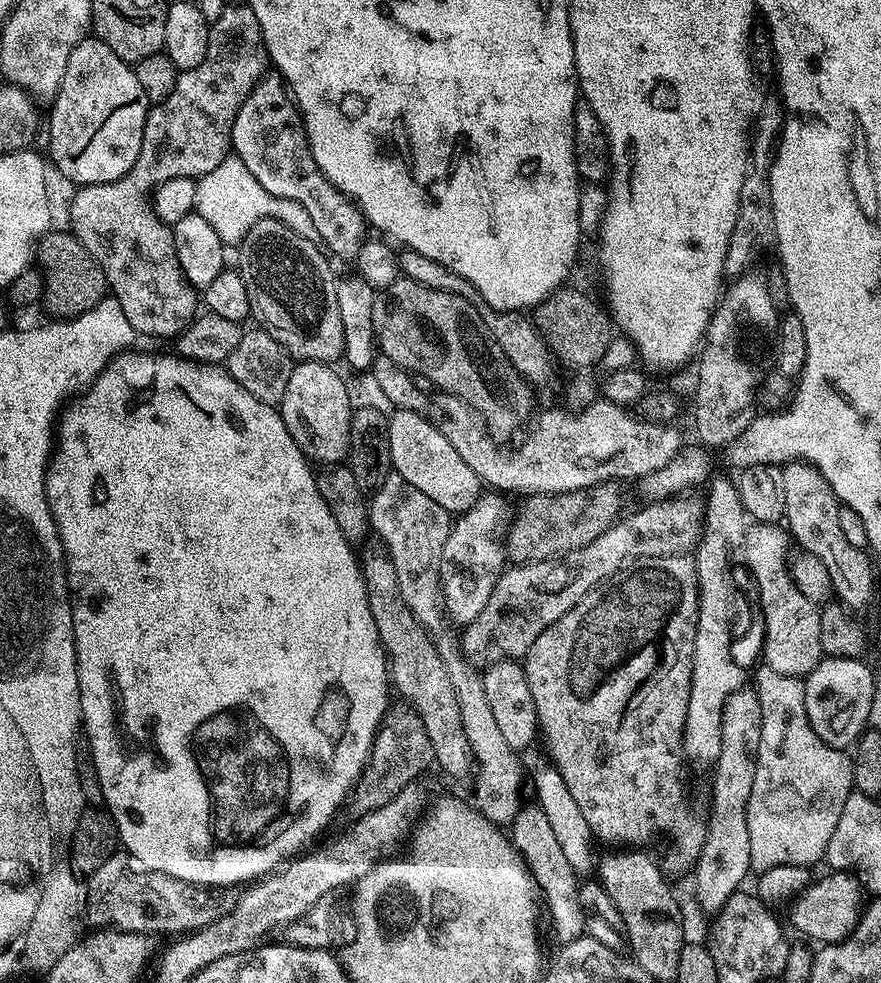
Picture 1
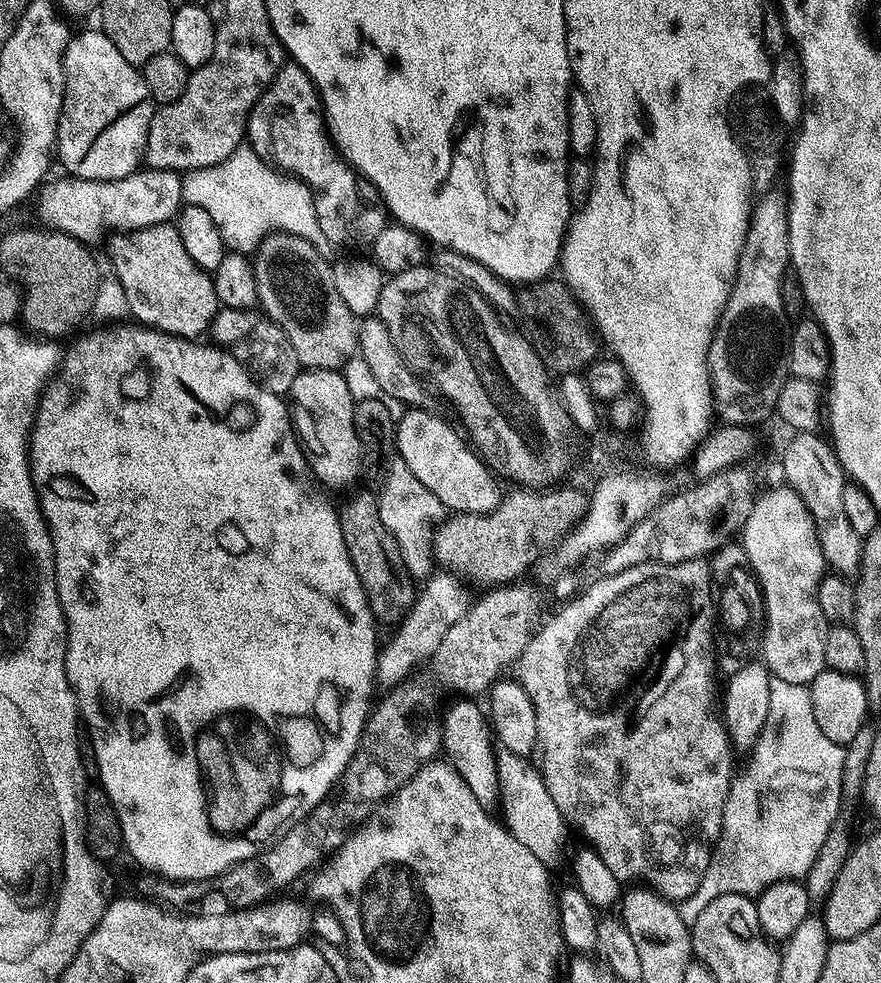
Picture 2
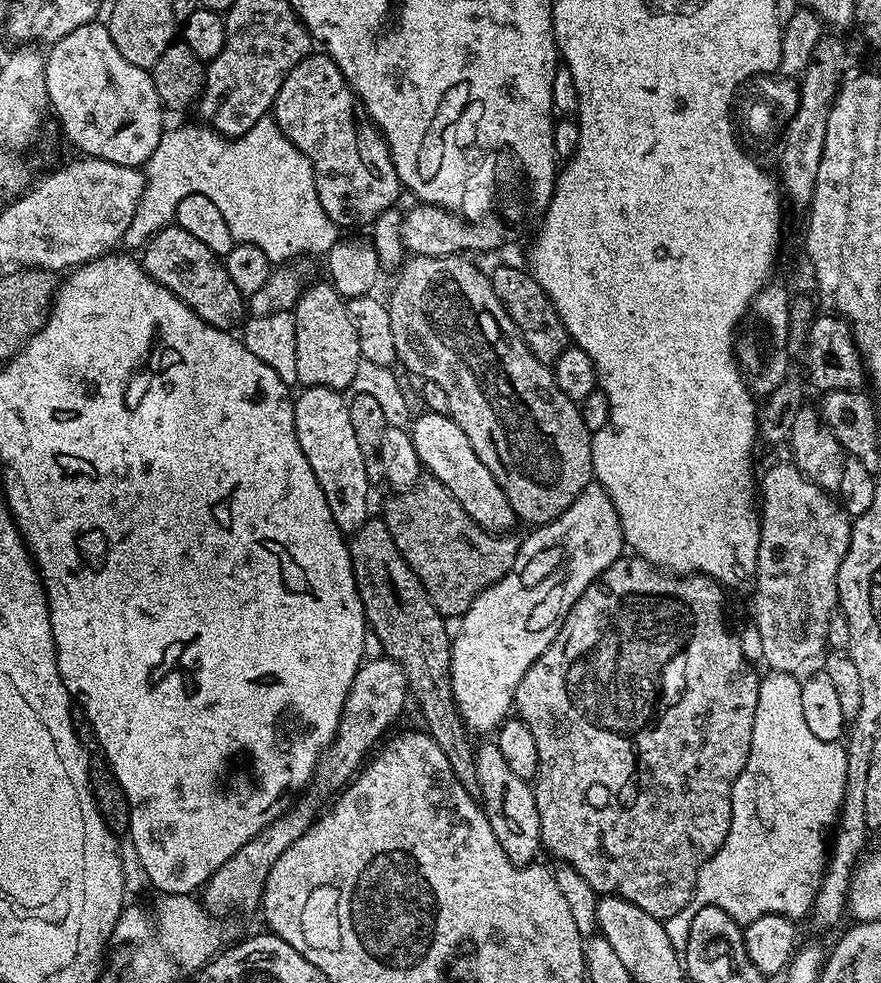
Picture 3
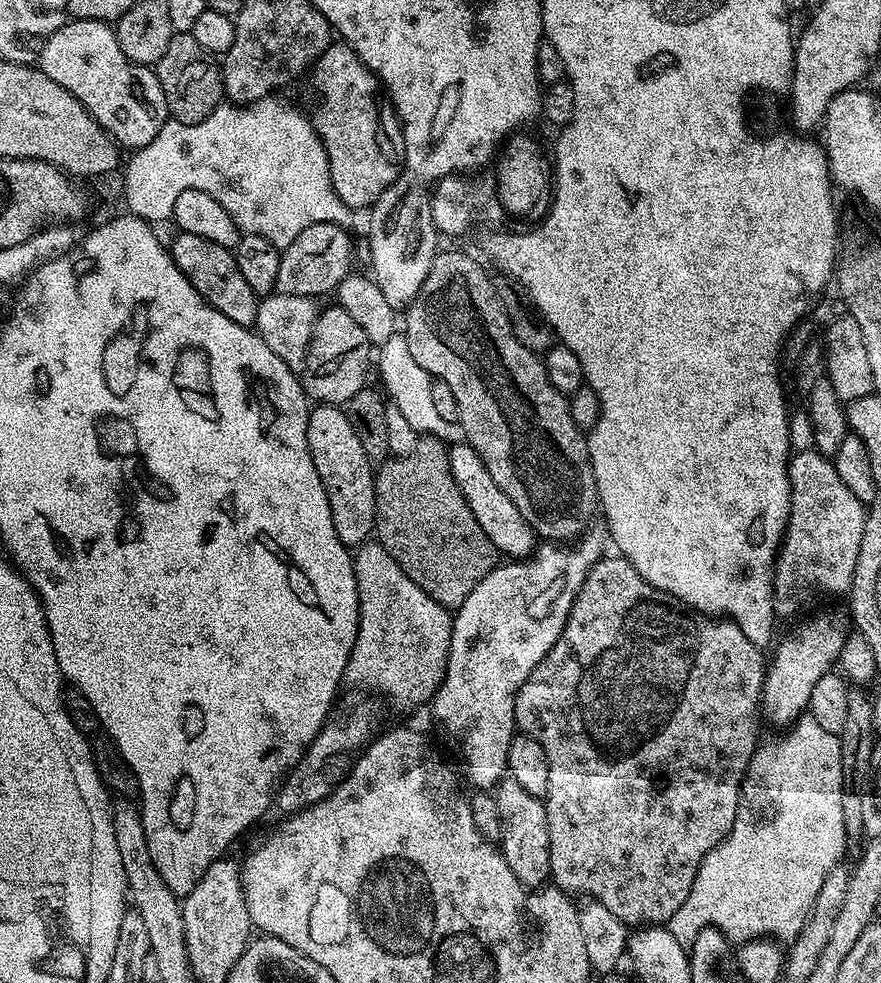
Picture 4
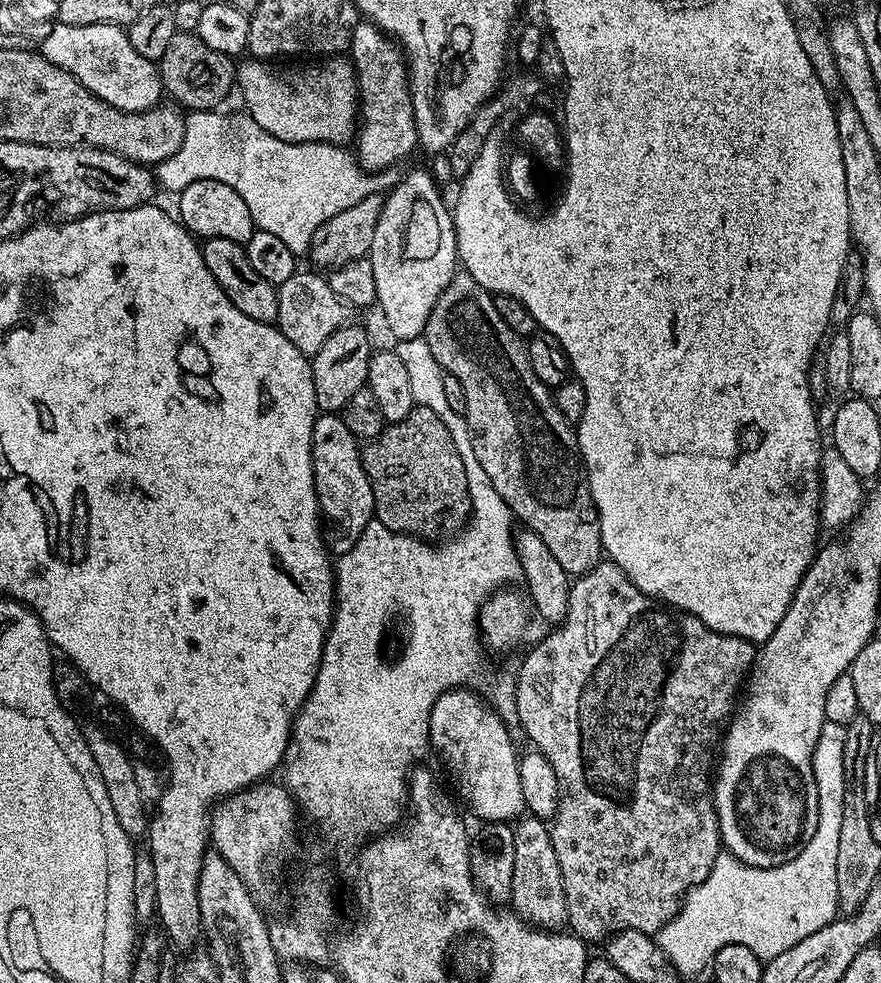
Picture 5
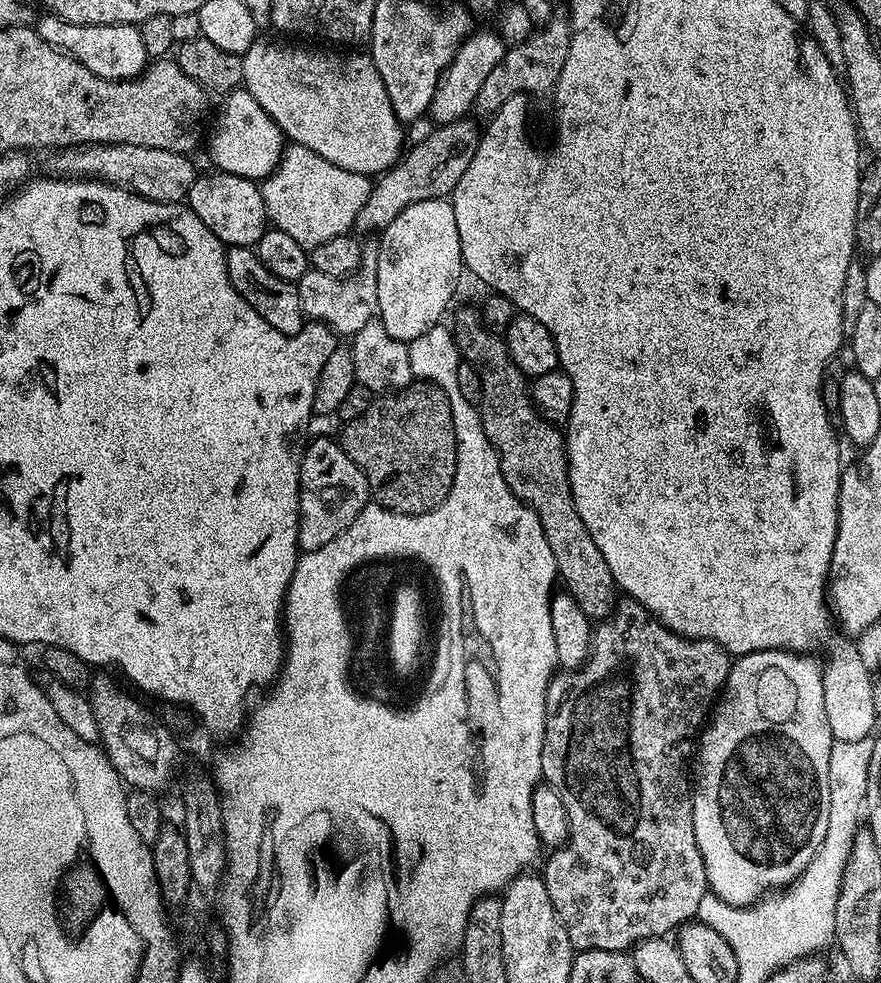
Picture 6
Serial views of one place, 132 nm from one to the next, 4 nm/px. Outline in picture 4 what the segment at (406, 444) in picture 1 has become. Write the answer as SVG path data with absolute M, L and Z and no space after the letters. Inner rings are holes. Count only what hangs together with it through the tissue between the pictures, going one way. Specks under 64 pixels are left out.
M467 442L453 443L448 448L448 465L454 474L454 482L458 482L458 490L462 490L462 494L470 506L470 514L474 514L478 526L482 526L486 538L490 538L490 542L494 542L497 553L501 557L511 558L513 561L520 561L524 557L530 556L538 545L536 532L530 526L530 522L526 522L526 518L522 518L518 506L514 506L514 502L510 502L510 498L506 498L506 494L502 494L498 482L494 482L494 478L490 478L490 470L486 470L482 458L478 458L475 450Z

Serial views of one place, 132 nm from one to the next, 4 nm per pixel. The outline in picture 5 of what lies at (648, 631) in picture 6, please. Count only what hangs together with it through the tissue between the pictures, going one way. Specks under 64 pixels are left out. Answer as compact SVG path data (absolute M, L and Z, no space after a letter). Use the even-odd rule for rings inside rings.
M601 562L596 565L594 570L590 570L584 576L577 576L571 581L572 589L570 590L570 602L566 610L566 618L563 624L553 627L552 632L545 638L541 644L536 644L524 656L524 661L520 664L520 673L515 673L514 679L516 682L516 717L518 724L524 727L524 732L533 740L535 751L541 752L546 758L546 762L550 762L550 766L554 766L554 774L558 774L558 782L560 783L560 805L556 811L554 819L550 824L552 833L552 841L554 842L554 854L558 854L558 870L562 870L562 886L566 890L566 910L568 918L566 921L567 927L571 929L575 935L579 936L585 942L593 942L592 940L607 941L617 932L624 930L638 930L655 934L659 932L662 926L666 926L666 922L670 922L680 912L680 905L684 903L688 891L692 888L697 888L702 881L712 872L712 867L722 851L720 842L720 827L718 826L718 818L716 817L716 804L712 801L712 789L714 787L714 769L718 764L718 753L722 748L724 733L728 727L728 721L734 715L734 709L738 704L738 697L742 692L742 685L748 679L748 673L752 670L752 664L756 660L758 651L757 645L751 640L743 640L737 636L727 636L721 632L710 630L710 626L706 626L696 616L692 616L689 612L673 610L668 606L661 606L657 601L653 600L642 590L638 590L638 586L634 586L634 582L630 582L630 578L626 578L626 574L617 564L611 562Z

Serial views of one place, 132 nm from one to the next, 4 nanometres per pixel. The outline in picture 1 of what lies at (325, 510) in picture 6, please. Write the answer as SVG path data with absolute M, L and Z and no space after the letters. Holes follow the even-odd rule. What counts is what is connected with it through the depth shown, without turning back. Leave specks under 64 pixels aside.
M322 360L293 363L292 373L286 382L286 394L282 394L282 402L278 406L280 416L286 422L286 430L290 430L296 445L309 461L324 464L335 464L347 457L353 414L346 380L332 368L335 367L331 363Z

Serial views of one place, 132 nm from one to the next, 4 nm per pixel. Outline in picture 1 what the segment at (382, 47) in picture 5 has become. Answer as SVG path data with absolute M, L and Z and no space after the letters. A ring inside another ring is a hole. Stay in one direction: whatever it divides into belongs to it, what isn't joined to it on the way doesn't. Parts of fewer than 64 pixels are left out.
M279 74L264 75L246 102L242 102L234 118L231 151L244 163L246 170L262 182L262 190L270 190L270 194L278 198L298 202L298 206L310 214L310 222L314 222L314 230L318 230L320 235L319 243L333 257L336 255L340 260L355 261L366 239L365 218L352 201L318 170L308 149L300 111Z

